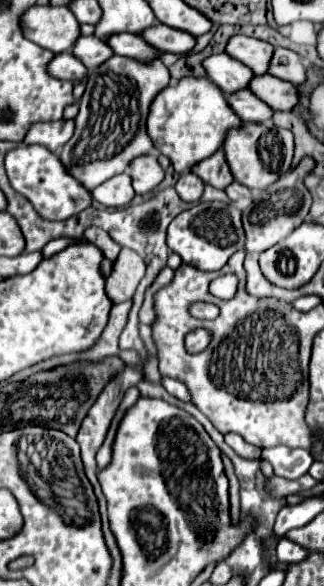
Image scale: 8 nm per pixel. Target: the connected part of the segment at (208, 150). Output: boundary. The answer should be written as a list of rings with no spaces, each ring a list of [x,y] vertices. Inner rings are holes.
[[[184,77],[176,87],[160,91],[148,115],[148,135],[156,149],[172,161],[176,173],[186,173],[204,157],[212,157],[224,145],[226,133],[238,127],[242,127],[242,119],[232,111],[222,89],[198,77]]]

